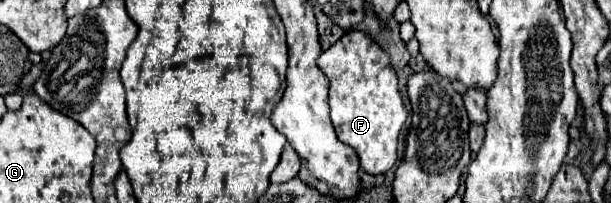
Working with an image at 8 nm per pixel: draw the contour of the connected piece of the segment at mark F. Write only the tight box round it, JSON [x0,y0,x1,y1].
[317,31,409,173]

